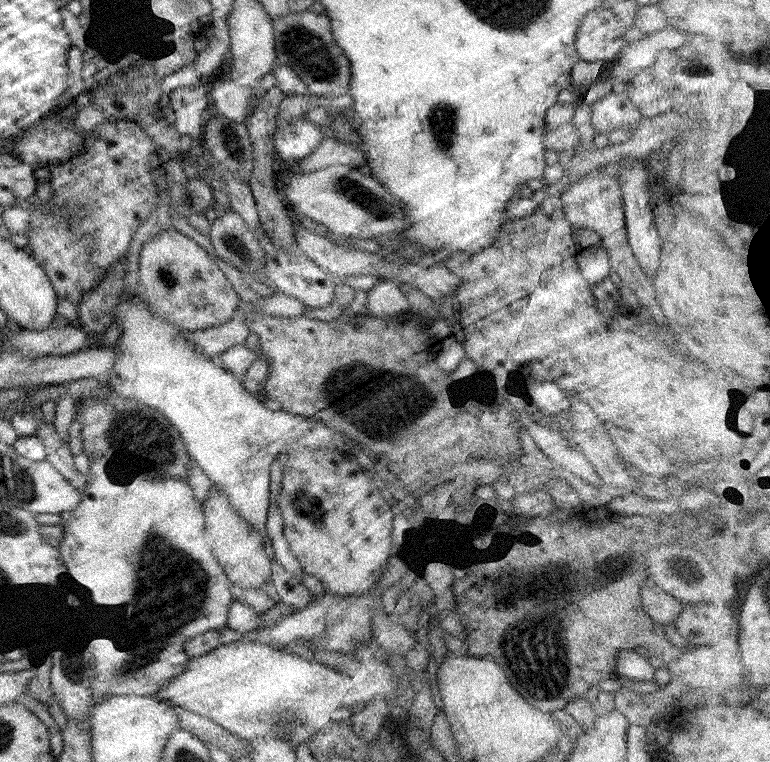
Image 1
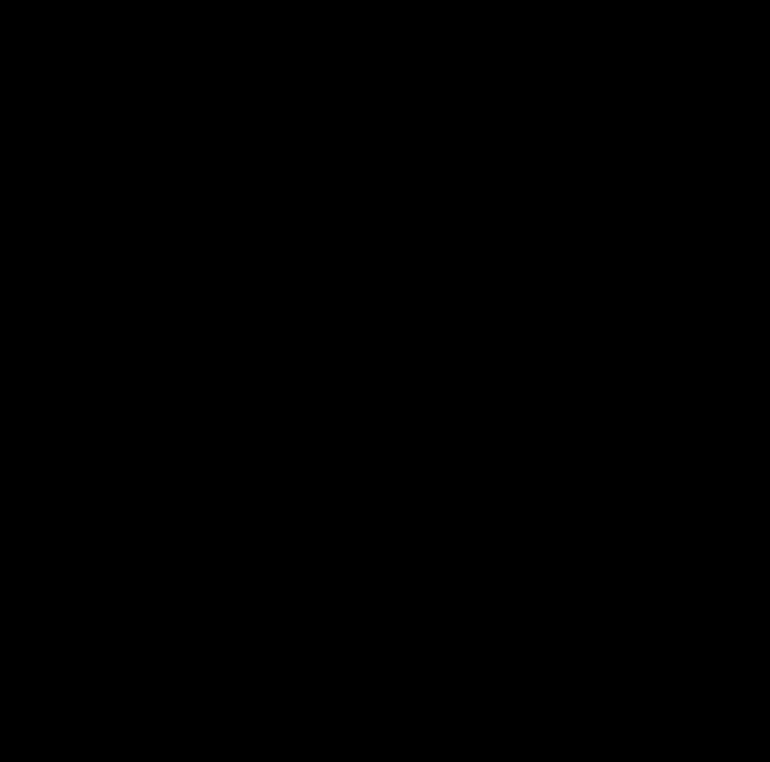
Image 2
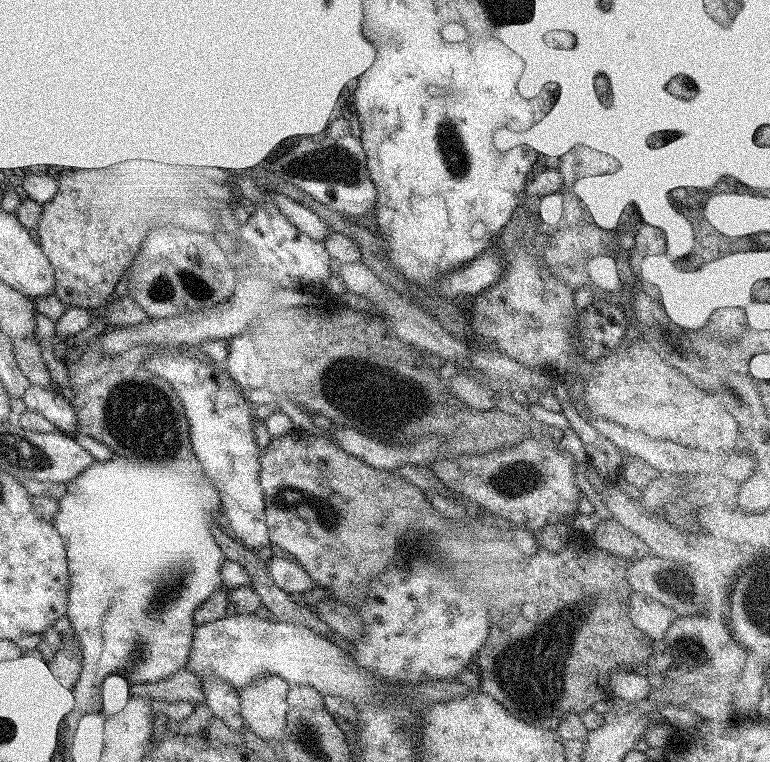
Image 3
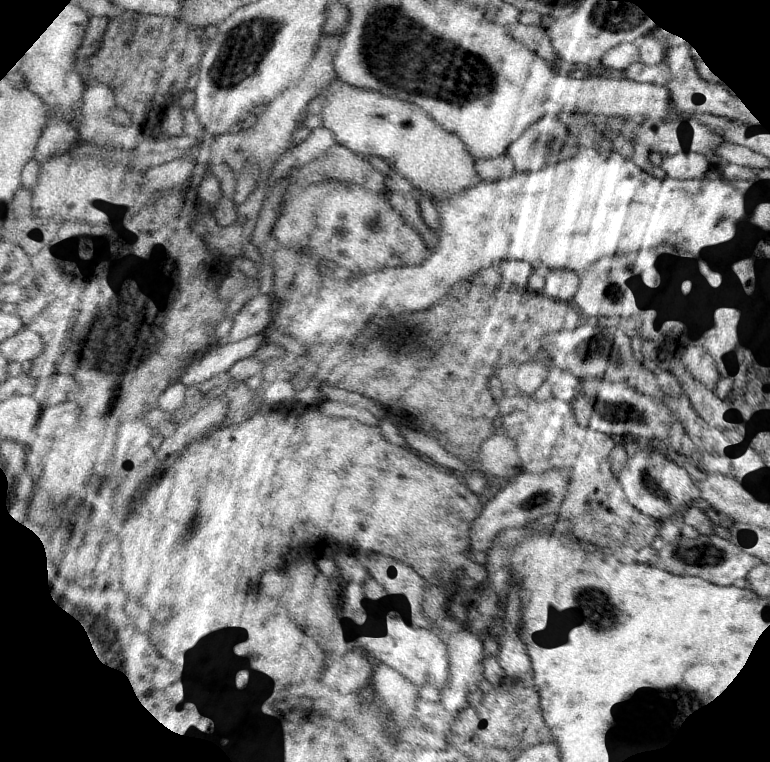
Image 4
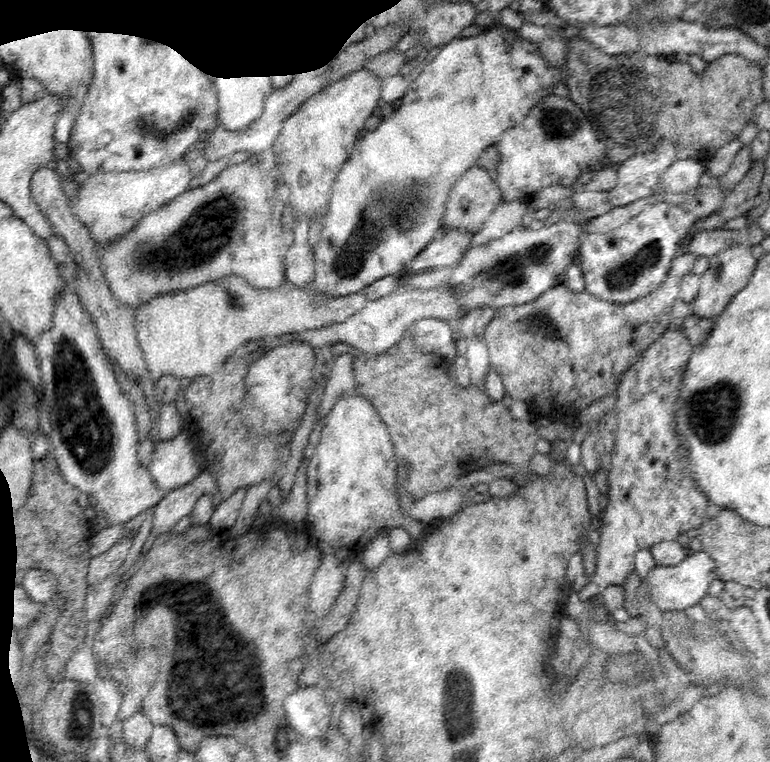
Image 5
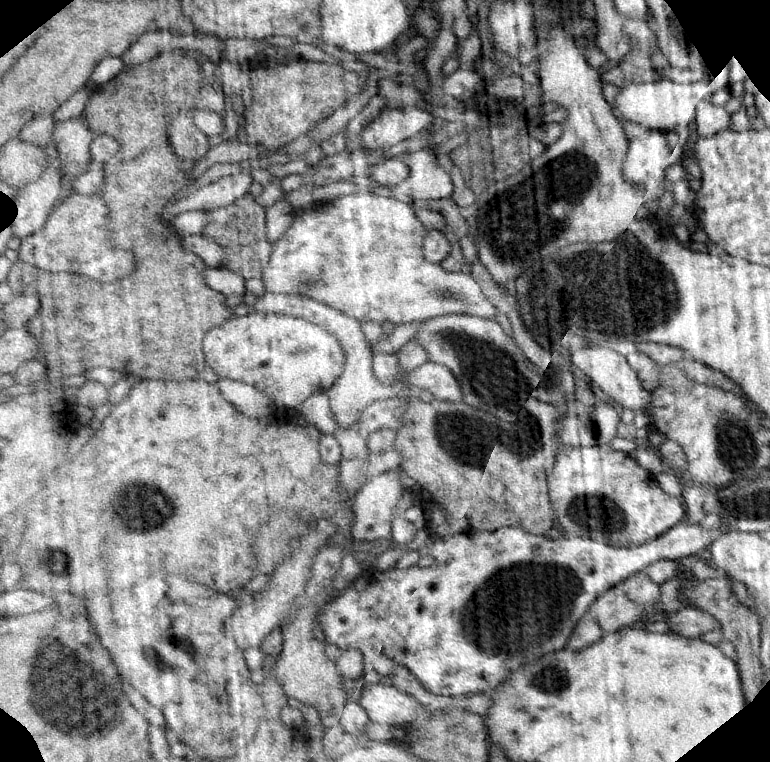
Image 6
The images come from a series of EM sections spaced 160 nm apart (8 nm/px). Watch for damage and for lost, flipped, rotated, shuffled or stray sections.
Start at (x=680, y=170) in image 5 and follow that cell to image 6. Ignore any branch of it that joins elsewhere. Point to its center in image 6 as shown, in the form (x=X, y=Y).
(x=750, y=557)

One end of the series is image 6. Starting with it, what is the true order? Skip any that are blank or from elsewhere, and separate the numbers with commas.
6, 5, 4, 1, 3

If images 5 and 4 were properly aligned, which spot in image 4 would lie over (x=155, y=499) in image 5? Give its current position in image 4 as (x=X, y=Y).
(x=218, y=156)

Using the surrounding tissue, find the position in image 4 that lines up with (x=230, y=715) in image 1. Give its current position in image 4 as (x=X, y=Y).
(x=267, y=15)

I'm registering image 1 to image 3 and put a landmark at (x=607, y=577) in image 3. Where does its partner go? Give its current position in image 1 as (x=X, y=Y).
(x=615, y=558)

